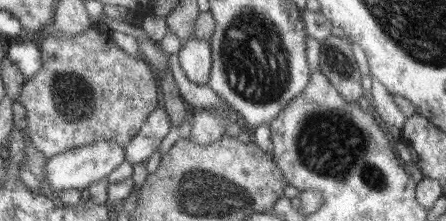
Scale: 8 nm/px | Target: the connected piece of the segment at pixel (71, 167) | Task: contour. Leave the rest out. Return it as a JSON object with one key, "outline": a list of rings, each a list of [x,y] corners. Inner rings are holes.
{"outline":[[[99,140],[83,147],[74,147],[72,150],[58,153],[45,164],[44,178],[50,184],[55,195],[65,190],[79,190],[89,188],[91,184],[106,179],[114,170],[125,162],[125,147],[111,140]]]}

